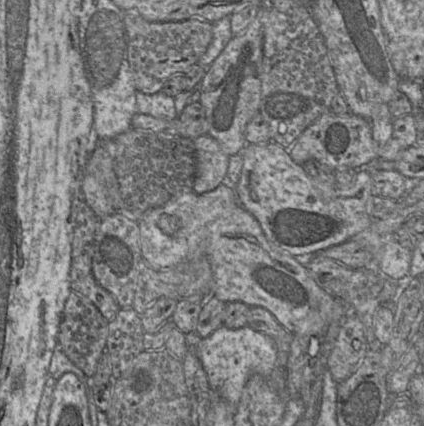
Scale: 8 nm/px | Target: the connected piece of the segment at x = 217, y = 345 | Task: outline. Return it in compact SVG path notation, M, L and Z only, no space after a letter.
M248 325L238 329L221 326L209 336L198 340L192 349L202 364L212 392L234 409L237 408L245 384L253 374L267 378L278 366L275 341Z

